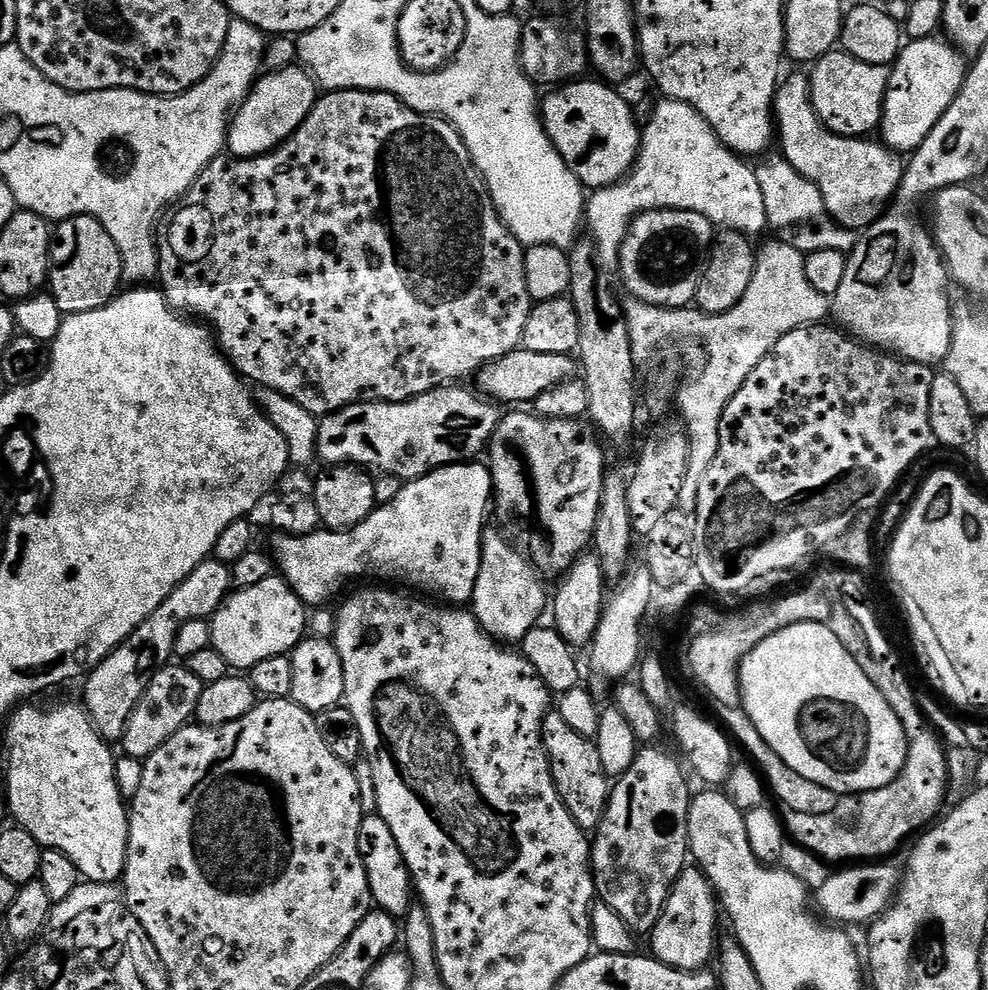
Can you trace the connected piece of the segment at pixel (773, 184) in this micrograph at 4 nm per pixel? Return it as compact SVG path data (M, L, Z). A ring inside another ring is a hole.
M763 157L755 169L765 203L768 228L773 231L775 239L805 254L814 250L838 250L845 254L852 252L859 240L859 233L855 229L843 227L833 219L826 210L821 191L812 182L797 174L786 160L770 157Z

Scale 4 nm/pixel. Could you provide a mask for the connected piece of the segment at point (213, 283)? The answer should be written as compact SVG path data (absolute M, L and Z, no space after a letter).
M342 89L340 91L325 91L317 99L316 105L310 110L310 114L294 130L290 139L283 144L273 148L264 156L249 156L247 158L237 158L231 154L222 154L190 186L190 190L185 196L181 196L178 203L171 209L170 215L163 221L162 227L158 232L158 247L160 250L160 271L158 273L158 284L162 289L165 298L175 312L187 314L192 318L199 318L207 327L211 328L213 336L216 338L220 351L224 353L229 364L240 373L245 381L253 385L278 390L278 394L286 394L302 410L310 410L318 418L323 418L340 408L345 408L351 404L397 404L418 398L435 388L455 385L457 382L464 382L467 378L475 377L476 373L489 364L491 360L502 358L506 354L516 351L521 347L520 339L522 330L526 330L526 318L530 318L530 310L533 306L532 295L526 286L526 266L524 265L525 245L514 238L512 231L502 222L494 202L490 198L488 188L484 184L484 179L474 165L458 130L454 125L438 116L427 116L421 112L416 112L410 106L406 106L394 94L389 92L364 92L361 89Z

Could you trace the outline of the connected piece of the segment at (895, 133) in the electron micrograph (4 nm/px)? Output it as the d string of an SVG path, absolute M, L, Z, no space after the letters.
M939 35L908 40L901 47L896 63L890 68L884 117L880 119L878 129L879 135L884 135L884 147L896 154L911 154L920 148L922 142L926 142L930 130L938 126L942 114L950 110L950 102L958 98L958 90L962 90L968 69L964 53Z

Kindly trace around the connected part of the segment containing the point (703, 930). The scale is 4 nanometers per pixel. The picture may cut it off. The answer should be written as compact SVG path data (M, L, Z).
M685 867L680 877L672 883L672 889L666 898L662 914L652 927L651 955L666 966L683 972L698 972L707 969L708 959L711 956L713 959L718 948L716 912L718 913L718 897L710 881L704 877L699 867Z

